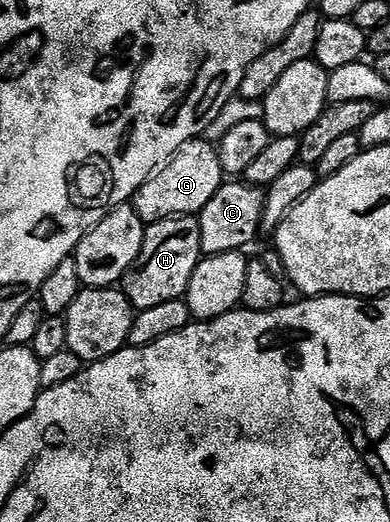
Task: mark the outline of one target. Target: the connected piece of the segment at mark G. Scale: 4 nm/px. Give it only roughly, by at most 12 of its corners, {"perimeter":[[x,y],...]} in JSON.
{"perimeter":[[192,138],[133,195],[146,224],[197,216],[219,192],[217,146]]}

